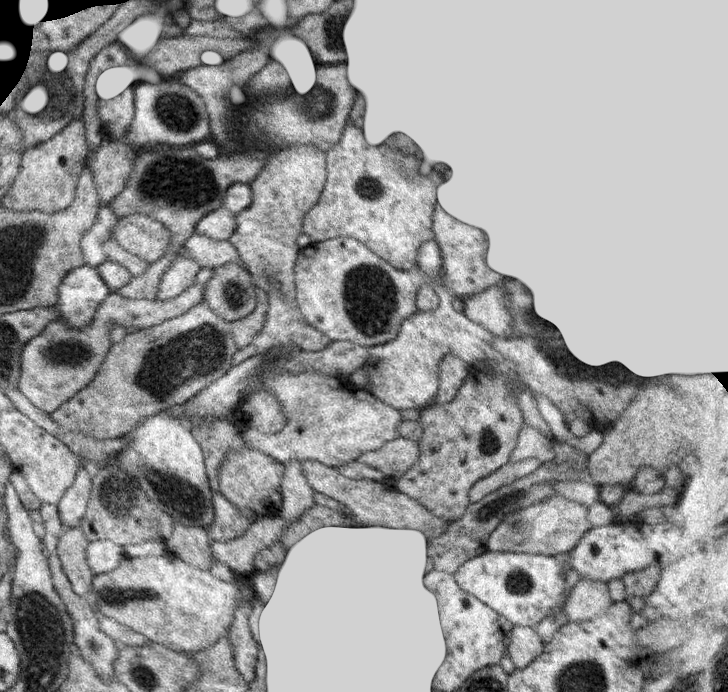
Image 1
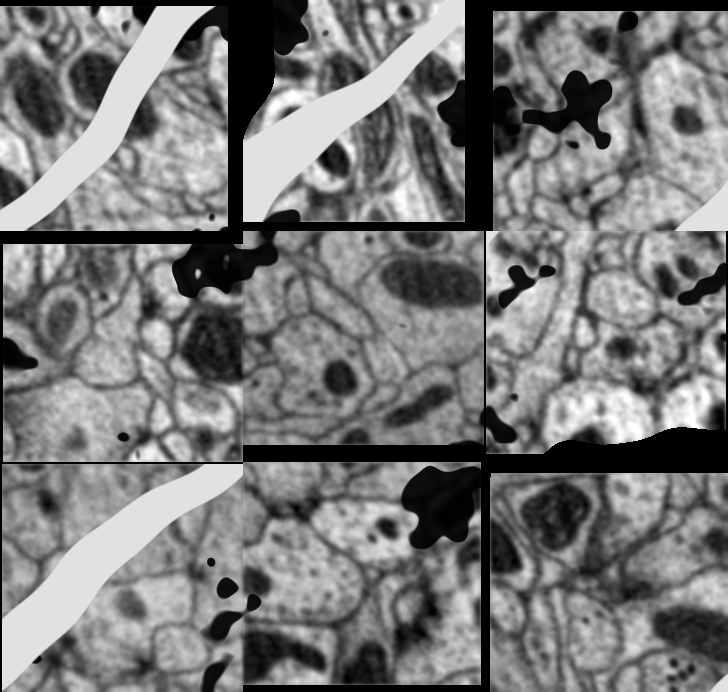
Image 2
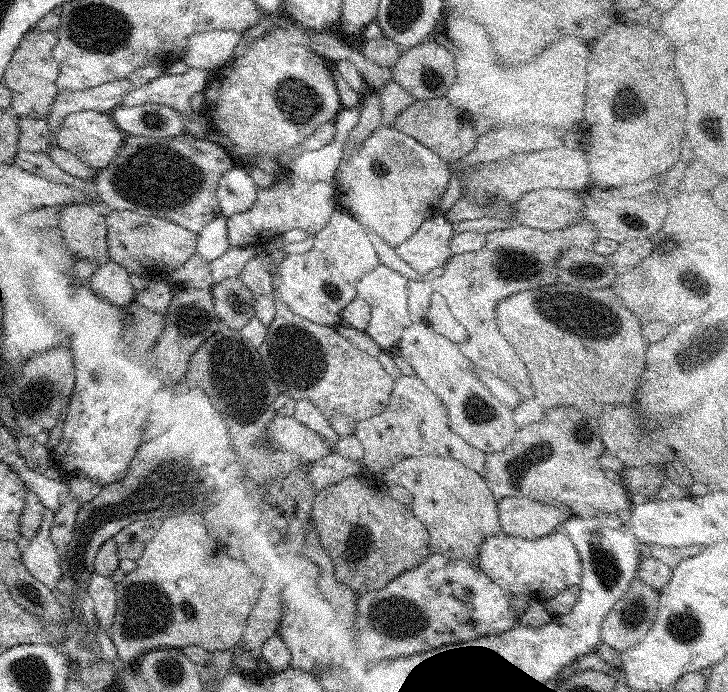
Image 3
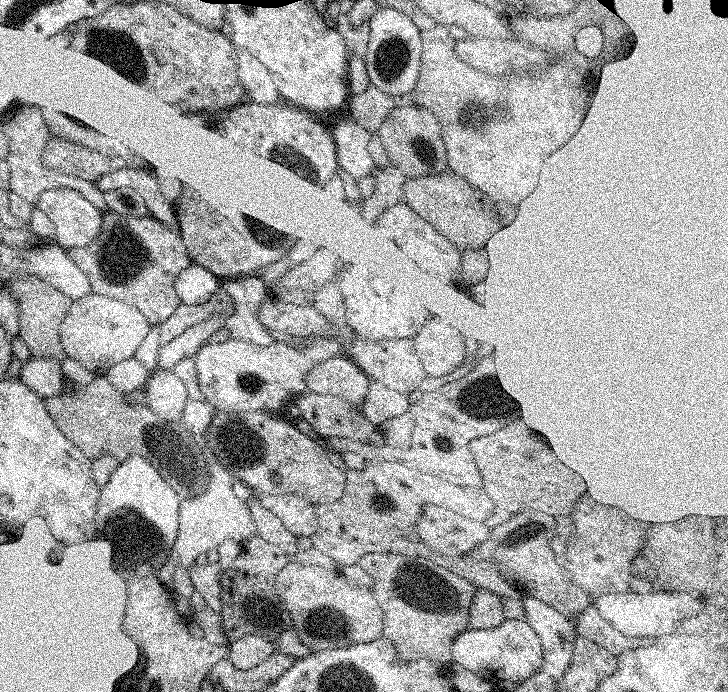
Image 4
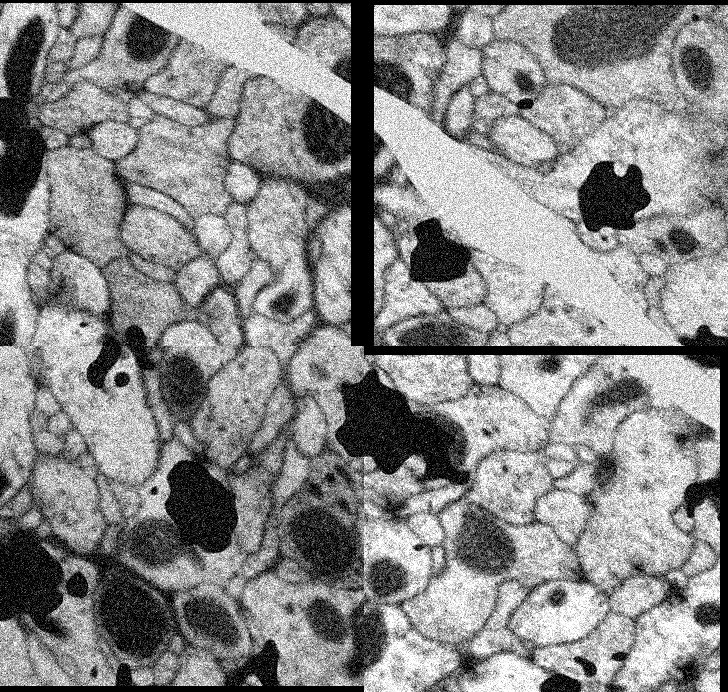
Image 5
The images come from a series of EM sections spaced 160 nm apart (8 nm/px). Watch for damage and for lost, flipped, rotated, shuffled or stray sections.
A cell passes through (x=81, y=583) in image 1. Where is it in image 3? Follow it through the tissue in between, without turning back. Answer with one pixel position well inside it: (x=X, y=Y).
(x=101, y=587)

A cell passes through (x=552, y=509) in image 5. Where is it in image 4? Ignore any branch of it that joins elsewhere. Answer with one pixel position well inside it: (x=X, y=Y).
(x=376, y=519)

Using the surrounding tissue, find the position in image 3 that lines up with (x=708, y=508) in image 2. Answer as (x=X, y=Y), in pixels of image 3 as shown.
(x=171, y=339)

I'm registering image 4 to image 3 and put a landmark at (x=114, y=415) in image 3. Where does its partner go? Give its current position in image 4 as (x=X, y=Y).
(x=50, y=475)

